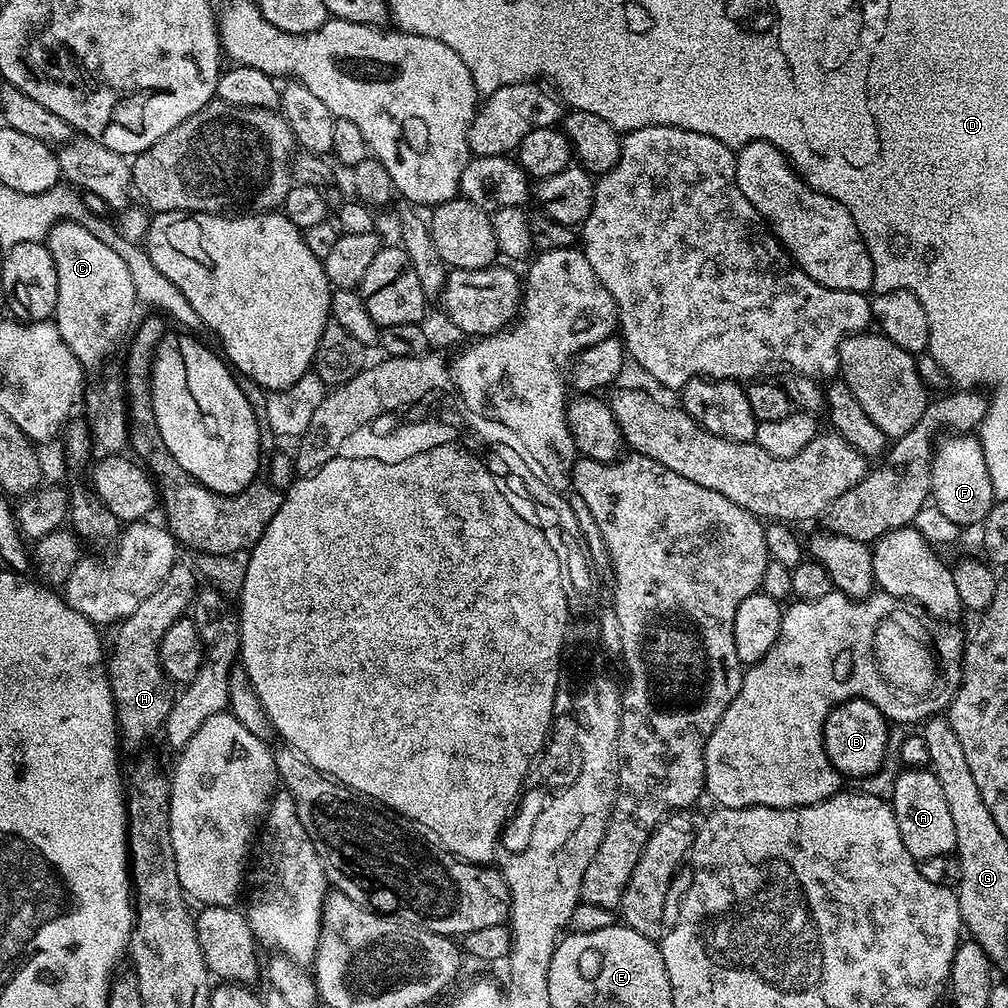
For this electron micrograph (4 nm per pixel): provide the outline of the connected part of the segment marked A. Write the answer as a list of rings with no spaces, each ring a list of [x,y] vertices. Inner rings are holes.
[[[909,768],[901,773],[892,784],[890,803],[906,850],[910,850],[918,862],[935,856],[952,856],[956,850],[954,818],[950,818],[950,806],[946,806],[946,797],[942,794],[942,786],[938,786],[938,778],[924,768]]]

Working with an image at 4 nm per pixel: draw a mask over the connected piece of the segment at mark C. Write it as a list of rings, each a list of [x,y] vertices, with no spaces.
[[[64,220],[53,225],[47,235],[46,243],[58,273],[58,302],[54,323],[74,358],[78,358],[78,362],[85,370],[91,370],[107,358],[108,351],[116,344],[116,339],[123,334],[124,324],[133,323],[132,312],[128,309],[128,300],[135,301],[136,294],[130,272],[124,267],[117,249],[104,244],[87,228],[78,227],[75,221]]]

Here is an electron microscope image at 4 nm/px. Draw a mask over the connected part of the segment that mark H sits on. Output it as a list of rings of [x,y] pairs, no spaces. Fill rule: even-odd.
[[[175,563],[162,584],[116,628],[116,653],[112,661],[111,656],[107,661],[106,671],[112,681],[118,744],[123,751],[125,748],[128,752],[139,753],[139,748],[151,738],[152,732],[159,733],[168,720],[174,685],[160,665],[160,643],[166,630],[189,611],[198,591],[196,580],[198,576],[191,563]]]

